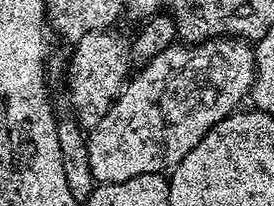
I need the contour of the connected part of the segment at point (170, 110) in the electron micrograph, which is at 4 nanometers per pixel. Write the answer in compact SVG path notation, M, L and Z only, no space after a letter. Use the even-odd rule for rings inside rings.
M216 37L213 41L198 43L172 43L138 72L135 78L132 76L124 84L118 100L90 130L87 162L96 182L128 181L145 173L162 174L174 170L218 121L224 121L242 106L239 104L243 96L250 91L251 84L257 81L255 50L238 37Z

